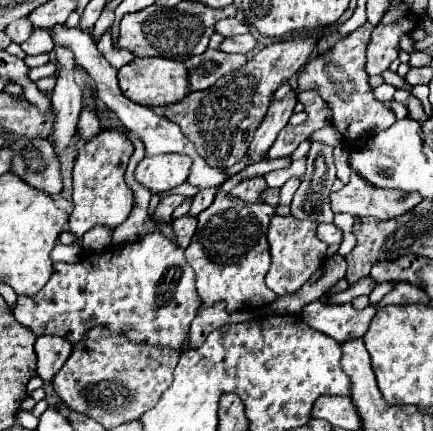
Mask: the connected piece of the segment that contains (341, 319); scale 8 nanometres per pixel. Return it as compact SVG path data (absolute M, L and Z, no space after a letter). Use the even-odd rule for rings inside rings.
M314 301L310 307L302 309L302 319L338 343L348 343L352 339L360 339L368 331L374 313L376 305L356 311L352 305L322 305L320 301Z

